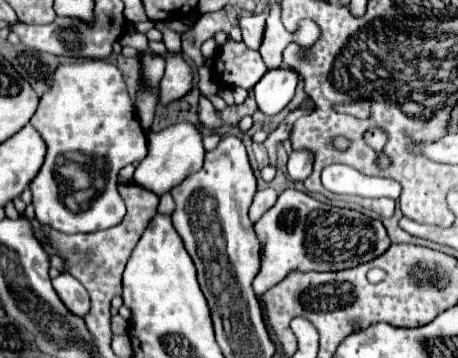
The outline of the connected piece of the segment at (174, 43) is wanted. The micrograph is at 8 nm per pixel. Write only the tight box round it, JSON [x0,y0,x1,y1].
[153,22,181,52]

